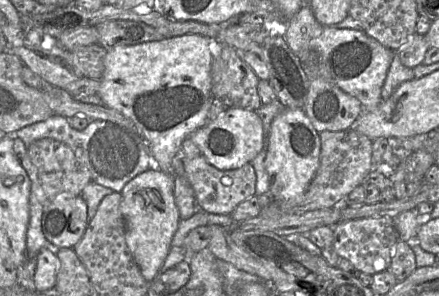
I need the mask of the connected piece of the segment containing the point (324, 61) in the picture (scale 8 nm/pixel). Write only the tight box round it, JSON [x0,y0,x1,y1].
[314,26,393,110]

